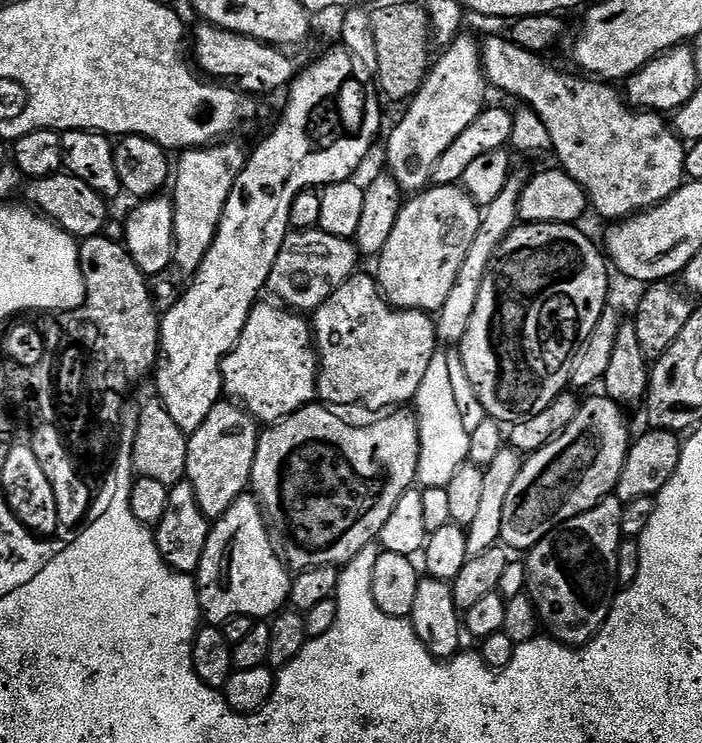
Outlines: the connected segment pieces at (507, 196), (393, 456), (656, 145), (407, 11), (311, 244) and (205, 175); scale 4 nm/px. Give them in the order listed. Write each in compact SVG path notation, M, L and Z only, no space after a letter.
M513 171L508 177L502 194L498 194L498 198L494 198L494 202L490 202L483 209L478 234L474 234L474 242L470 242L470 251L466 253L466 262L462 262L462 270L458 270L458 278L454 278L454 290L450 290L450 295L447 296L446 302L435 317L436 335L443 343L445 340L452 346L459 345L466 334L466 326L470 326L470 317L474 315L474 306L478 303L478 290L482 286L482 278L486 278L486 270L490 262L520 220L520 199L529 179L529 173Z
M313 402L299 408L294 414L290 414L285 420L278 420L275 424L265 427L260 432L260 441L256 447L256 457L252 467L251 491L260 504L260 511L264 513L269 526L268 535L272 538L272 545L280 559L293 573L305 572L311 568L335 568L346 565L359 554L363 548L369 547L379 537L382 526L394 514L394 506L398 506L398 498L406 494L408 488L417 483L418 458L420 457L420 424L415 415L408 410L392 410L387 414L376 418L373 424L364 424L359 428L356 424L347 424L343 415L337 414L331 407L320 402Z
M492 36L487 41L486 39L482 44L482 59L484 62L484 75L493 89L501 88L504 92L509 92L512 96L517 96L520 102L523 102L527 107L533 108L538 114L538 118L542 118L542 126L546 126L546 130L550 134L550 142L552 143L551 151L556 152L556 156L560 159L559 167L567 172L570 178L574 178L574 182L578 182L584 187L584 192L588 195L591 207L596 208L596 212L600 216L605 216L608 222L619 222L627 217L635 216L637 212L647 212L649 208L653 208L655 204L660 204L666 198L670 198L680 185L685 183L686 173L684 171L684 157L686 155L685 141L681 140L676 135L673 125L668 124L663 115L647 110L637 110L628 103L623 95L620 96L615 92L611 83L605 82L599 78L581 78L579 75L571 76L568 72L559 72L552 64L547 64L544 61L543 55L535 52L528 52L522 46L513 44L511 39L500 36Z
M388 4L385 8L373 11L372 22L374 28L374 40L378 48L378 68L375 75L380 78L379 91L385 97L392 100L411 101L424 85L424 77L430 68L430 56L428 60L428 48L430 49L430 27L428 12L420 4Z
M292 230L282 242L282 250L278 250L266 288L277 296L275 299L281 305L300 314L312 314L322 306L322 302L326 302L326 298L330 298L330 294L334 294L334 290L338 290L338 286L342 286L342 282L357 275L356 260L358 249L347 236L335 236L319 230Z
M217 142L206 148L190 148L179 153L180 165L175 165L174 180L180 192L193 192L189 200L173 195L172 201L172 258L173 261L192 260L198 262L206 258L214 238L218 234L218 226L222 222L222 214L226 206L226 198L230 198L230 190L244 169L246 152L238 145L228 142Z

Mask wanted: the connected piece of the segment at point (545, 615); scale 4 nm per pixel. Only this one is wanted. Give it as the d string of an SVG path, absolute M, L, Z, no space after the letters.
M615 494L606 497L598 506L570 518L565 524L546 534L527 553L528 565L527 595L532 597L536 614L541 625L549 628L551 639L569 646L589 644L596 636L596 631L606 622L612 609L612 602L618 592L616 571L618 570L618 554L624 531L622 530L622 510L625 501L619 500Z

